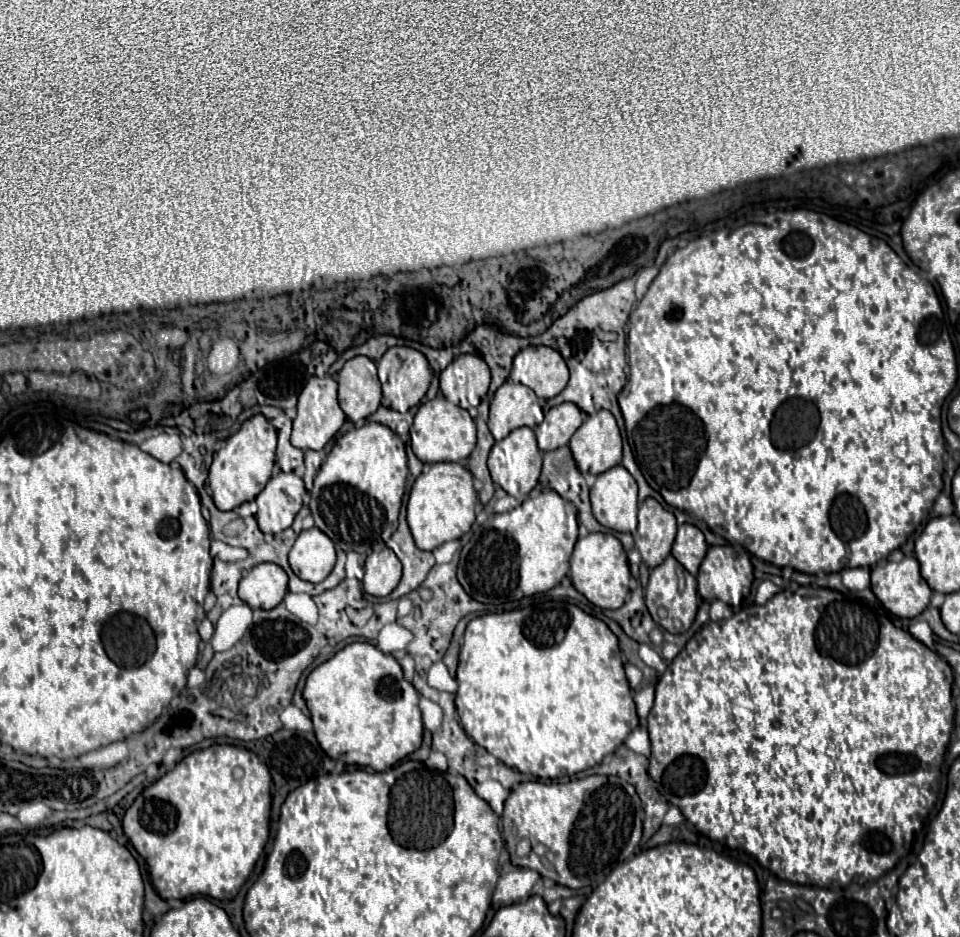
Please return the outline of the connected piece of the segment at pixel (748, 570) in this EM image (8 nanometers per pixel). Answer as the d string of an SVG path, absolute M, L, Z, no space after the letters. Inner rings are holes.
M730 544L726 546L710 546L698 572L698 594L704 600L724 600L731 607L738 607L750 594L750 586L754 582L752 564L744 550L734 548Z

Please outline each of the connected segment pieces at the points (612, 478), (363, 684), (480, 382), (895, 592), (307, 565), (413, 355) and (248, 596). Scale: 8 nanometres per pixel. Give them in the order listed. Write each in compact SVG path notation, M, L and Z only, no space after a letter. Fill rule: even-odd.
M622 464L596 476L590 488L594 518L616 532L634 532L638 512L638 486Z
M352 642L336 652L330 660L314 668L306 680L304 698L310 708L310 718L314 722L316 738L322 750L334 758L344 760L346 764L368 766L376 772L392 768L398 760L406 758L422 744L422 716L418 708L420 694L404 678L404 672L398 660L390 654L380 652L368 642Z
M460 354L454 358L439 376L442 394L464 409L477 407L488 392L490 368L476 354Z
M906 556L900 562L882 562L872 568L872 592L878 600L898 618L916 618L928 604L932 590L928 588L926 580L920 576L920 566L914 556Z
M318 528L302 530L290 550L294 574L306 582L322 582L336 564L334 542Z
M408 346L388 348L386 354L376 362L376 366L378 366L378 378L382 384L384 402L398 412L408 412L408 408L416 406L424 398L424 394L430 386L430 380L432 380L432 370L430 370L426 356Z
M262 562L250 568L238 586L238 596L250 606L260 610L276 608L288 592L288 576L274 562Z

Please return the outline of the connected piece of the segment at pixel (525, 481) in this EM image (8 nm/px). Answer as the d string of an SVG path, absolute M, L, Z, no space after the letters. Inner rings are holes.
M526 426L512 430L504 440L496 442L490 456L488 456L488 470L490 470L492 480L518 500L524 500L528 496L528 492L536 486L538 476L540 476L540 468L542 468L542 452L536 446L534 430L530 430Z

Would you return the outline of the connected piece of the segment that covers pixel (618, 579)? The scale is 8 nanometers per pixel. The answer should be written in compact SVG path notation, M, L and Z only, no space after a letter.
M592 532L584 538L578 538L572 560L570 560L570 578L578 592L582 592L592 604L600 608L620 608L628 594L630 584L630 566L626 560L626 552L620 540L612 534Z

